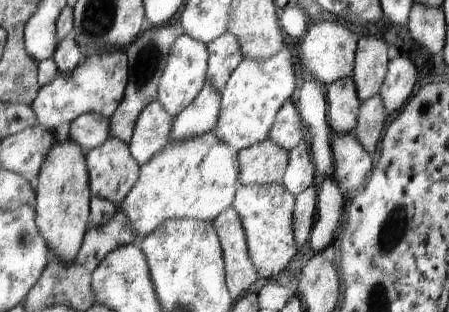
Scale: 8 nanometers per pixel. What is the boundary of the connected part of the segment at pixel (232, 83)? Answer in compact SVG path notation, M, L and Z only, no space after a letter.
M289 48L266 61L245 57L220 92L222 113L213 134L237 152L266 141L277 112L289 101L293 90L295 90L295 72Z

